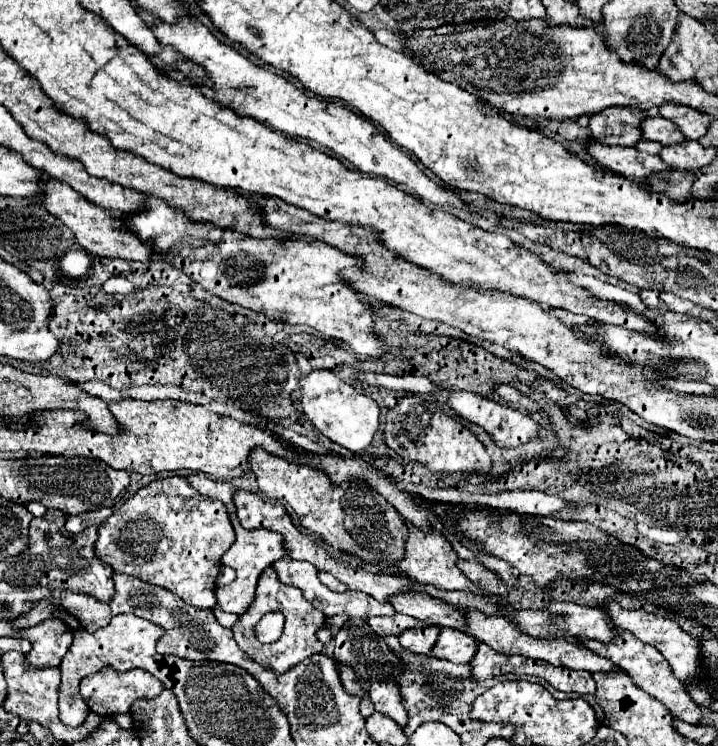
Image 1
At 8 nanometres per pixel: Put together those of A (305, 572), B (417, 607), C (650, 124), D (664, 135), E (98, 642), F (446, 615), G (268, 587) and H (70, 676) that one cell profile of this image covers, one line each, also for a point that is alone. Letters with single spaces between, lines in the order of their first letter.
A
B F
C D
E H
G

